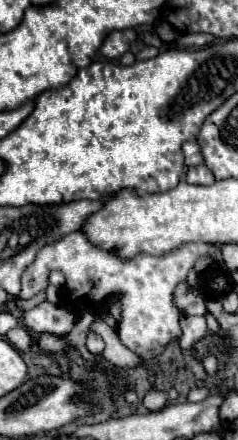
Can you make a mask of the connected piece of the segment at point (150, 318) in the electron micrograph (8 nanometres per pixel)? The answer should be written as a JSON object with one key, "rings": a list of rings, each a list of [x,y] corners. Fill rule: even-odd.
{"rings":[[[75,232],[75,234],[67,234],[63,236],[59,242],[51,244],[51,246],[45,246],[43,250],[39,250],[35,262],[23,272],[23,288],[21,288],[21,294],[19,298],[33,298],[37,292],[45,290],[47,288],[47,278],[49,278],[49,272],[51,270],[59,270],[65,274],[67,282],[63,286],[63,296],[79,310],[79,314],[83,314],[85,310],[89,312],[99,312],[101,310],[101,304],[107,300],[107,298],[113,298],[113,296],[123,296],[121,298],[121,310],[123,310],[123,318],[119,322],[119,338],[121,342],[133,350],[135,354],[139,354],[141,358],[151,358],[151,356],[157,356],[169,342],[173,340],[179,340],[181,338],[181,326],[179,326],[179,310],[177,306],[173,304],[173,288],[179,284],[179,282],[185,282],[187,280],[187,274],[189,270],[193,268],[195,260],[201,256],[201,254],[215,254],[215,246],[213,244],[195,244],[195,242],[189,242],[189,244],[183,244],[167,254],[161,254],[159,258],[157,256],[151,256],[151,254],[137,254],[135,258],[119,258],[115,252],[111,250],[101,250],[99,246],[95,246],[93,242],[87,240],[87,236],[83,232]]]}

